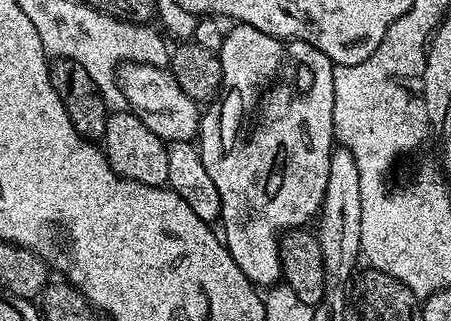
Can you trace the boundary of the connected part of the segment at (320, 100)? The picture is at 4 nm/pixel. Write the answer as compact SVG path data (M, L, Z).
M240 23L234 24L232 26L234 29L224 34L222 39L222 47L219 52L222 63L222 71L224 73L224 81L233 81L233 85L237 85L237 89L241 89L241 97L245 97L245 109L249 109L249 117L245 117L245 136L241 137L241 145L237 145L237 149L233 149L233 153L229 153L229 157L225 157L225 161L221 161L221 165L217 165L217 173L213 173L211 179L215 181L215 188L219 190L219 199L221 200L221 215L219 218L219 229L221 225L220 232L223 234L223 240L227 251L231 255L231 259L235 259L235 267L239 267L239 271L243 271L243 275L247 275L247 279L251 284L258 287L272 287L278 284L282 280L281 273L281 243L279 238L286 231L290 229L300 229L302 227L308 226L308 221L312 222L314 218L318 216L321 212L321 204L323 203L323 195L327 191L327 171L331 167L331 155L333 154L335 148L335 134L333 131L333 108L335 107L335 87L333 86L333 70L335 68L333 62L327 59L327 55L323 55L321 51L315 48L313 45L309 45L306 41L295 41L292 39L282 40L279 37L272 37L267 35L263 31L259 31L255 27L250 25L243 25Z

